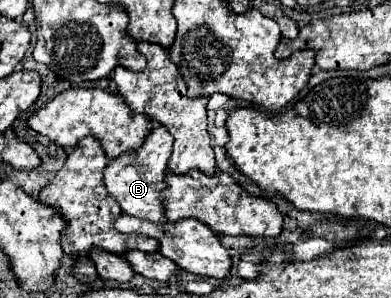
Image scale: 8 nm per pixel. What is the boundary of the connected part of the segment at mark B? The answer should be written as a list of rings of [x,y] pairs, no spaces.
[[[157,127],[135,153],[121,155],[105,167],[107,191],[111,197],[115,197],[123,213],[129,213],[133,217],[139,217],[151,223],[161,223],[165,219],[161,193],[167,187],[165,175],[167,175],[167,161],[171,157],[171,147],[173,147],[171,133],[165,127]]]

